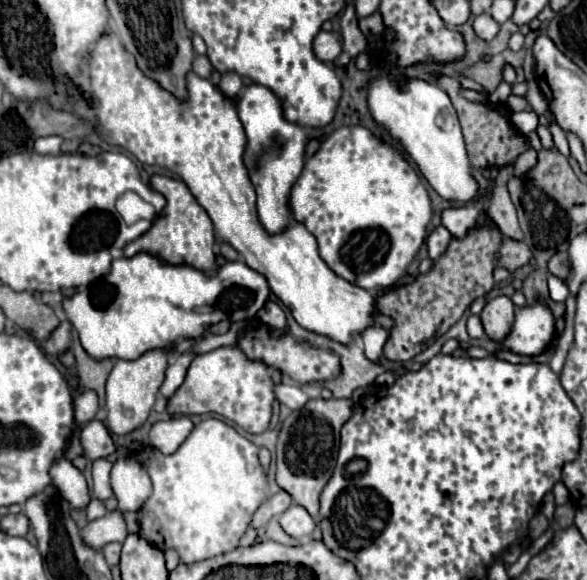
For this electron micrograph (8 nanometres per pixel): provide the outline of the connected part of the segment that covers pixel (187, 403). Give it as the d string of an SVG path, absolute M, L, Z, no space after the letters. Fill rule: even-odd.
M224 346L194 356L184 384L168 400L168 414L170 416L218 414L238 424L250 434L262 434L268 430L274 410L272 388L274 382L264 362L246 358L238 346Z

